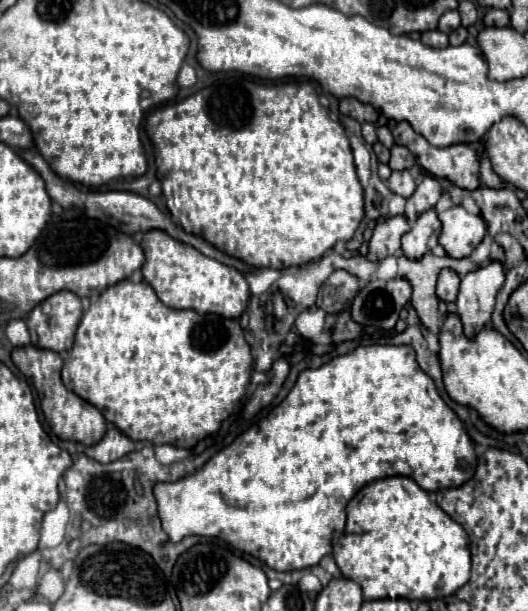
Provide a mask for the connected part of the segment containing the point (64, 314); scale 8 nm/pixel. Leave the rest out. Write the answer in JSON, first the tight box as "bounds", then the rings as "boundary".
{"bounds":[27,290,83,352],"boundary":[[[61,290],[49,296],[29,312],[27,328],[31,344],[53,352],[69,350],[81,316],[83,306],[77,294]]]}

